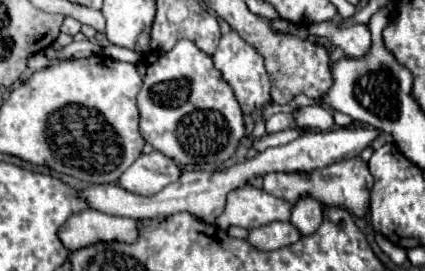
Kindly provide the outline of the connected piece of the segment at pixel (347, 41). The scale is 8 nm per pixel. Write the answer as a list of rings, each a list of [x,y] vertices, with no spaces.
[[[343,18],[327,20],[321,24],[311,24],[309,26],[311,36],[321,36],[327,38],[333,46],[339,46],[347,56],[365,56],[371,44],[371,34],[367,24],[351,24],[345,26]]]

